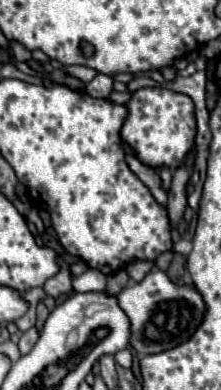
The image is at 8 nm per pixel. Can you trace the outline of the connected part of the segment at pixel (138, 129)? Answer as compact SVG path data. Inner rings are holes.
M140 89L128 101L128 117L122 127L122 137L146 165L166 165L176 169L184 161L188 149L194 147L194 133L194 105L186 95L178 95L168 89Z

